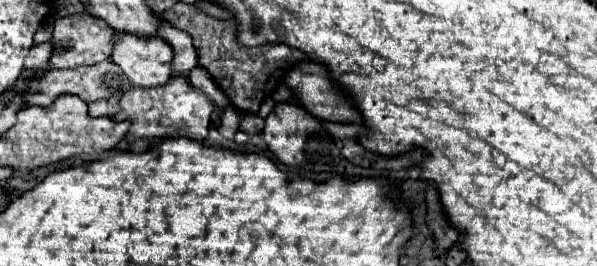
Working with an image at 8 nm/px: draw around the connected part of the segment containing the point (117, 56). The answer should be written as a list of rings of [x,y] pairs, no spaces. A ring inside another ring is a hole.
[[[115,33],[111,61],[117,63],[137,87],[159,87],[171,79],[171,47],[161,37],[141,39]]]

